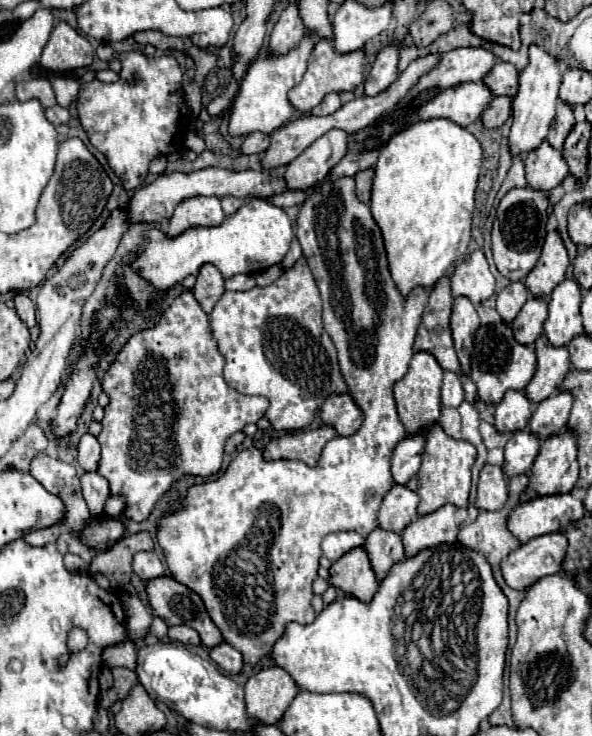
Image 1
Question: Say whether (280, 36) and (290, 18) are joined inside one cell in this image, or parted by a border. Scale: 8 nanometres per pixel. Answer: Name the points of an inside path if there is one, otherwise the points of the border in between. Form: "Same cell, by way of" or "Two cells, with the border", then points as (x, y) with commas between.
Same cell, by way of (290, 25)

